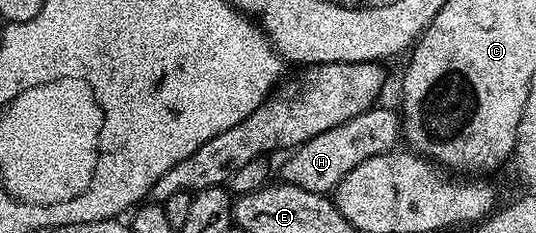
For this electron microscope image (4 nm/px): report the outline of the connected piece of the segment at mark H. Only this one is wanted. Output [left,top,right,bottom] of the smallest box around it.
[283,108,402,195]

